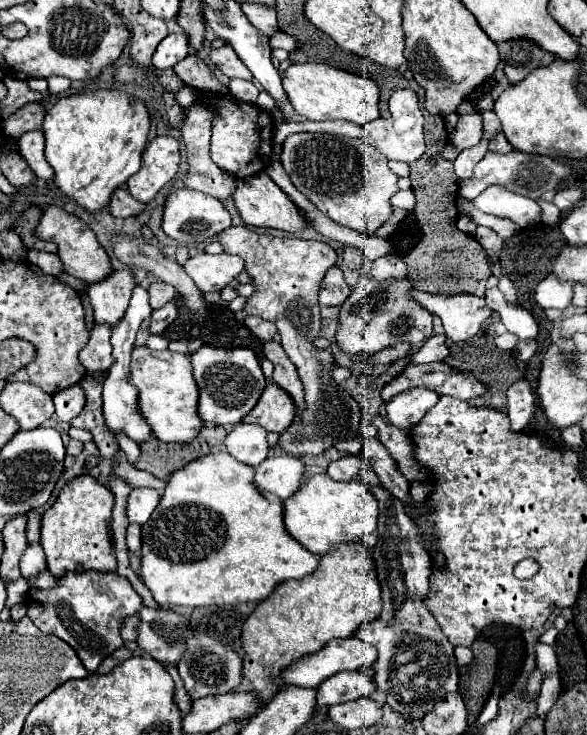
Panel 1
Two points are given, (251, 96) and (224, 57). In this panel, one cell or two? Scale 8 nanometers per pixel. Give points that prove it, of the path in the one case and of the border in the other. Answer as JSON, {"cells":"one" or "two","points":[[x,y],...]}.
{"cells":"two","points":[[230,78],[240,78],[245,79],[246,81],[252,80]]}

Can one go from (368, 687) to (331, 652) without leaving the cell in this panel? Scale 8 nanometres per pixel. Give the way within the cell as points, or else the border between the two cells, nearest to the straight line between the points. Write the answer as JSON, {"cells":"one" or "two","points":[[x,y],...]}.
{"cells":"two","points":[[317,688],[326,679],[328,679],[328,677],[332,677],[332,675],[335,675],[340,671],[359,670]]}

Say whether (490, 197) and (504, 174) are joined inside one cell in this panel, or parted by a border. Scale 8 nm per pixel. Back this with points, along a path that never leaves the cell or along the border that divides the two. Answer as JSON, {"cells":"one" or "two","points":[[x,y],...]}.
{"cells":"two","points":[[471,200],[474,200],[491,184],[504,186],[506,189],[524,195],[524,197],[536,200]]}

